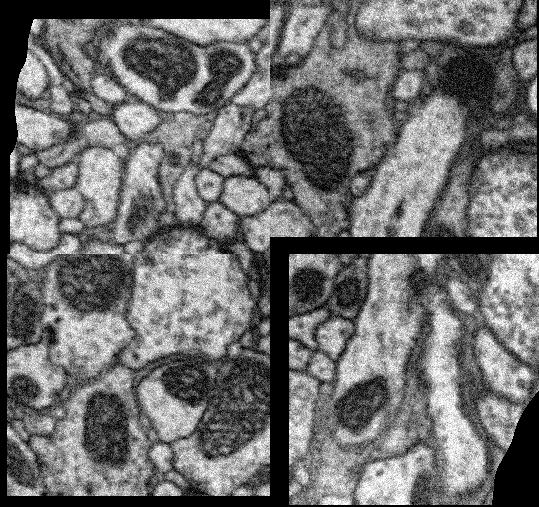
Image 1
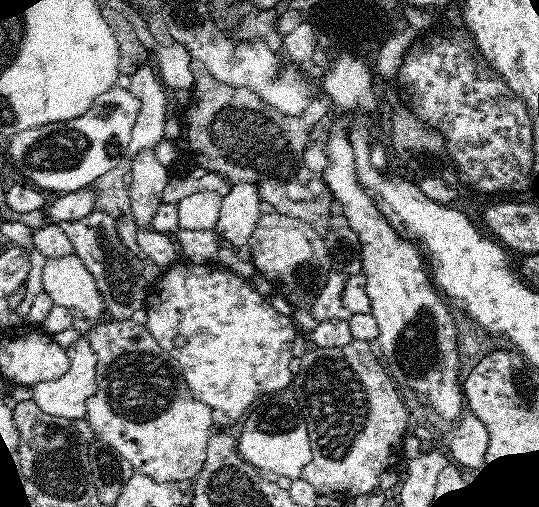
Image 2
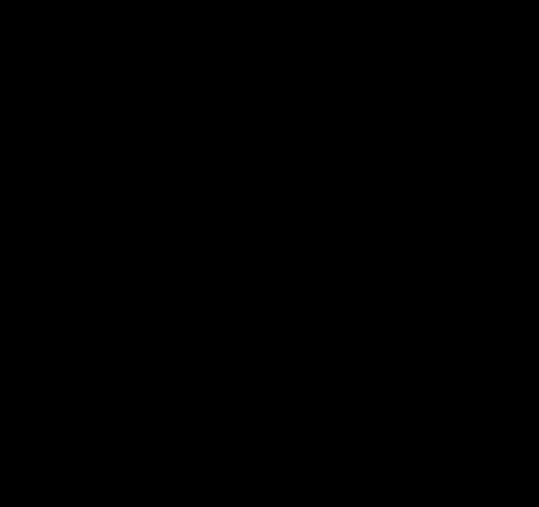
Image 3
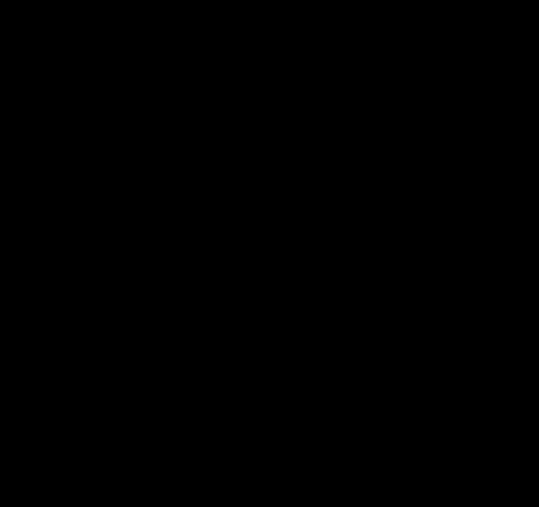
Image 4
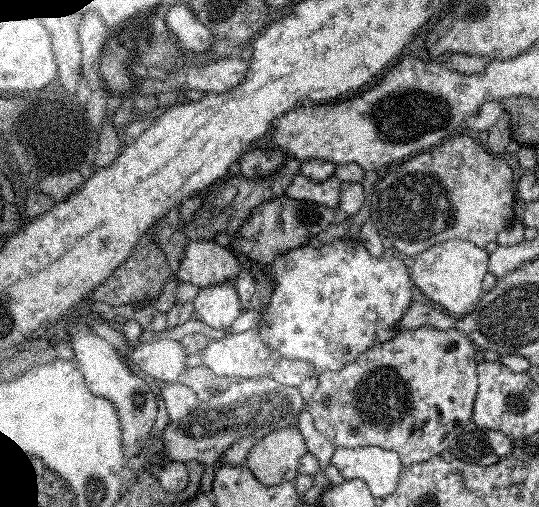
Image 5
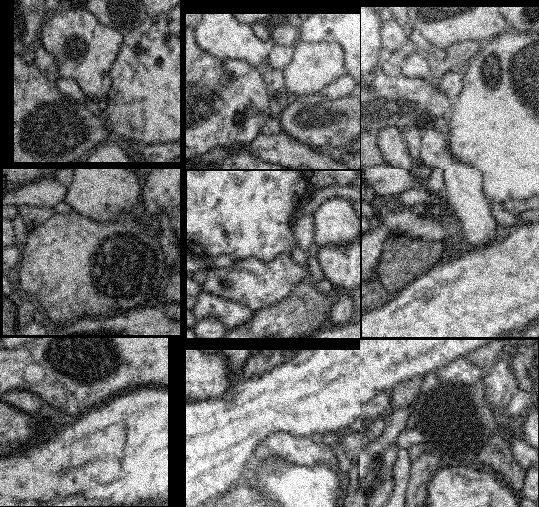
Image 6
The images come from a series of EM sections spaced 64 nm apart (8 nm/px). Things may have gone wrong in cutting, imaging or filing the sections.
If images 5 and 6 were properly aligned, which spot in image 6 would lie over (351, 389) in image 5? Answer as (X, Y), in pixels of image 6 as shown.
(226, 116)

